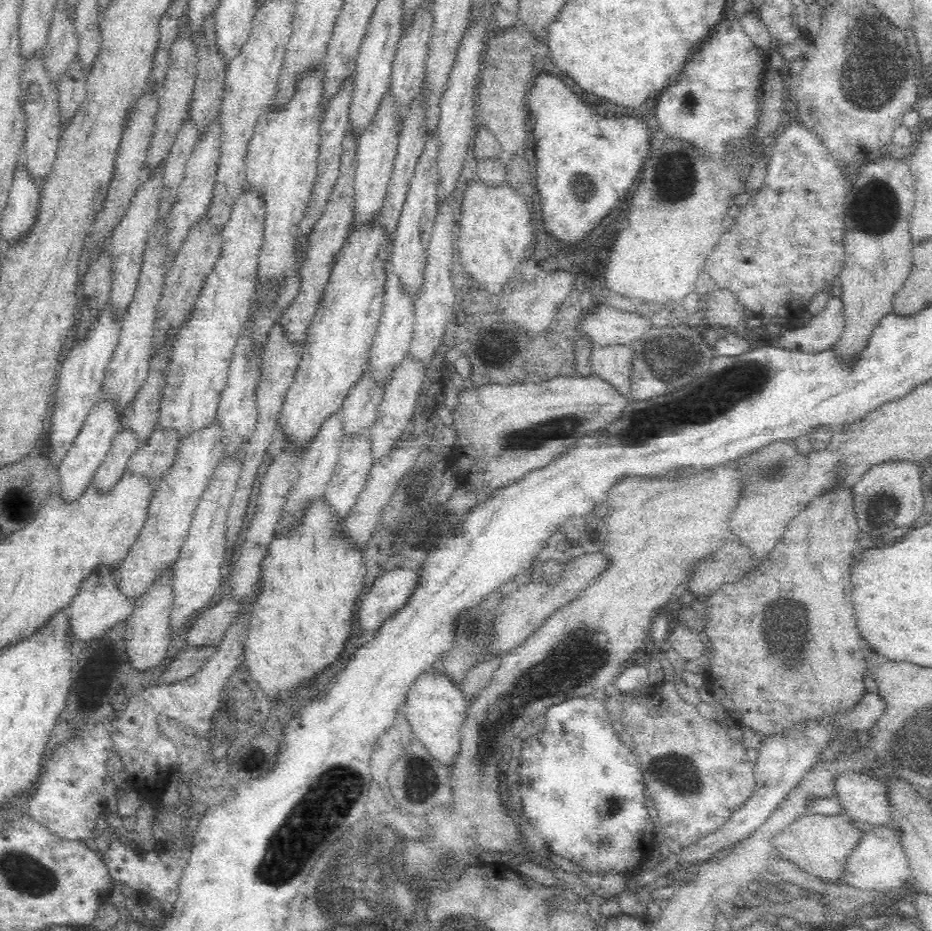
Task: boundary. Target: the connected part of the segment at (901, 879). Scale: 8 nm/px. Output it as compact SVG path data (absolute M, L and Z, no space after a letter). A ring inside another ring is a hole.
M869 824L866 836L863 836L854 850L854 856L849 856L850 876L848 883L854 887L866 887L868 889L886 889L888 886L900 886L904 884L912 872L910 864L906 860L906 852L897 830L889 825Z

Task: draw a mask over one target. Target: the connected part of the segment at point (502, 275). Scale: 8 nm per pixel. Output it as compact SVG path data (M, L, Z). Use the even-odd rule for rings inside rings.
M478 179L472 180L464 192L459 212L457 216L457 232L455 243L455 257L463 267L488 294L498 294L504 290L504 286L508 284L508 280L512 276L516 276L516 268L520 266L518 260L522 260L524 252L528 250L530 242L532 242L532 218L530 218L530 210L526 208L524 200L514 194L514 190L510 188L514 181L504 183L506 186L496 186L484 188L480 186Z

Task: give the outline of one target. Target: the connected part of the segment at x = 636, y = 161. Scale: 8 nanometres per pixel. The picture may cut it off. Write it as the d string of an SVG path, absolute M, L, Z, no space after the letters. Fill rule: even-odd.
M542 72L532 77L530 96L527 104L534 112L534 138L536 138L536 166L538 166L538 190L544 202L544 218L546 226L558 238L566 241L580 242L580 236L592 230L604 214L616 204L616 200L626 194L626 188L636 180L640 168L644 164L644 156L652 151L648 146L650 134L642 120L634 116L606 118L592 112L584 106L582 98L574 94L570 86L566 86L558 76L550 72Z

